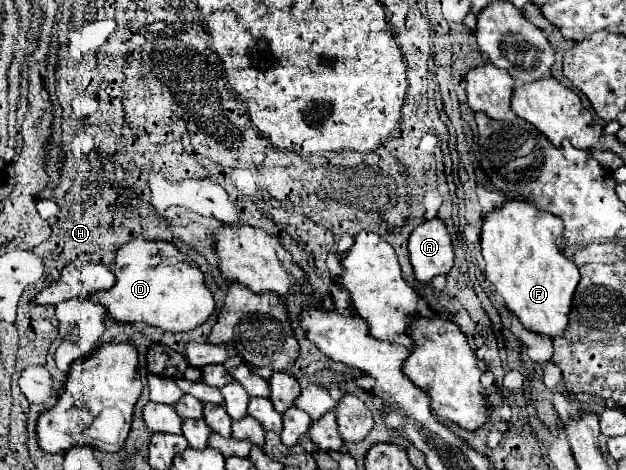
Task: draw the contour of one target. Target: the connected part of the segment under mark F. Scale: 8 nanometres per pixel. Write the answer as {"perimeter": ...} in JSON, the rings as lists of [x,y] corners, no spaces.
{"perimeter":[[[507,199],[483,217],[481,247],[485,275],[495,285],[507,307],[519,317],[525,329],[555,337],[567,329],[573,291],[579,283],[579,269],[559,251],[555,239],[563,233],[563,221],[539,211],[523,199]]]}

